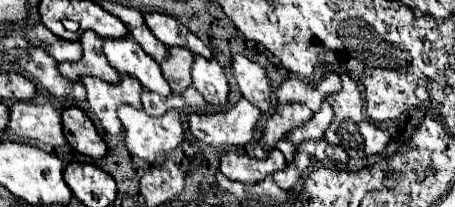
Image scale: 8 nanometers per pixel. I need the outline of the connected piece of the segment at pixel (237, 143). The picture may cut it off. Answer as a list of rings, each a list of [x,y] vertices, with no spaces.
[[[241,99],[227,111],[191,113],[189,129],[197,141],[207,143],[211,147],[243,149],[253,141],[259,121],[261,121],[261,111],[249,101]]]

